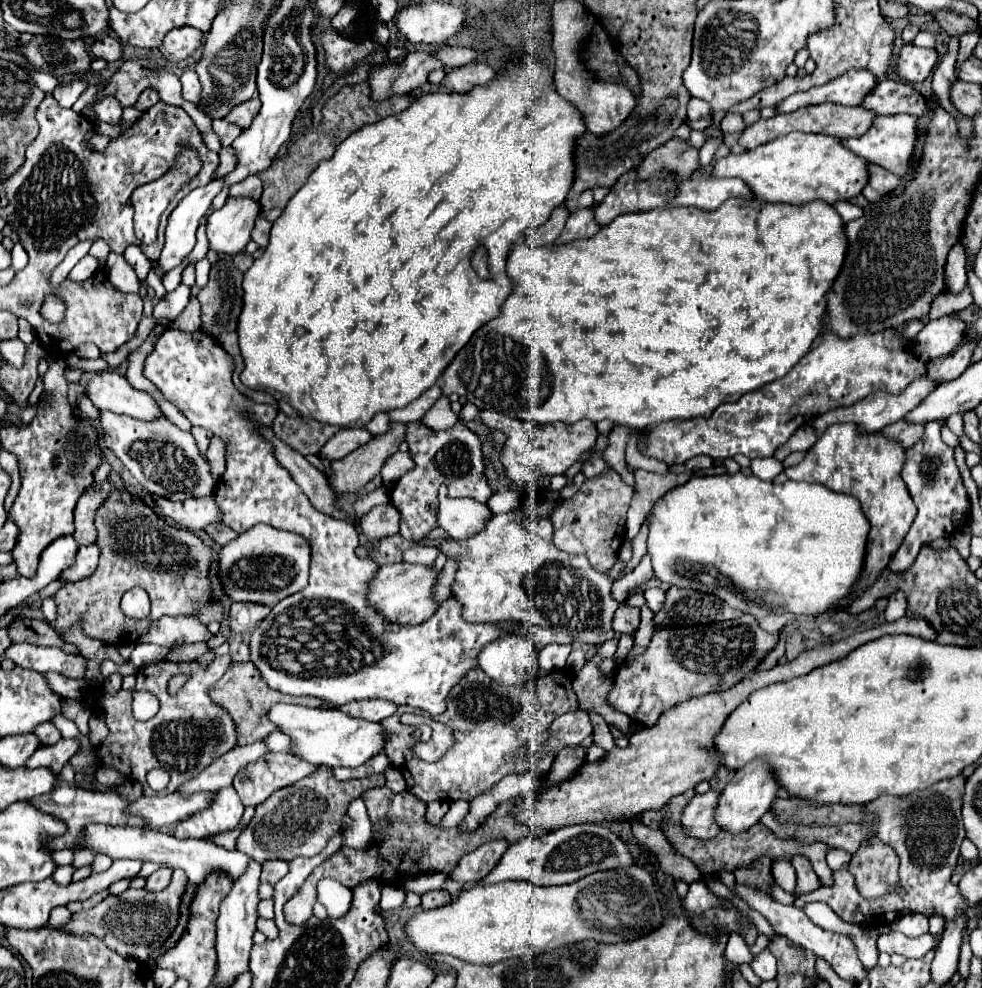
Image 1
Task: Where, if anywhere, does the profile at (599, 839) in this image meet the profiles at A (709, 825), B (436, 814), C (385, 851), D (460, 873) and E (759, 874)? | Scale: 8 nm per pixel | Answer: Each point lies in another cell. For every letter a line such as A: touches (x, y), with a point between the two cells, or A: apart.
A: apart
B: apart
C: touches (520, 839)
D: touches (496, 864)
E: apart

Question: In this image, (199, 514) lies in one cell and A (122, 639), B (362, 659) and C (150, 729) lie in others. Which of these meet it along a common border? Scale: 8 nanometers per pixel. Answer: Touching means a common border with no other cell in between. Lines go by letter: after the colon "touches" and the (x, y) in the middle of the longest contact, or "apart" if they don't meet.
A: touches (183, 528)
B: touches (218, 507)
C: apart

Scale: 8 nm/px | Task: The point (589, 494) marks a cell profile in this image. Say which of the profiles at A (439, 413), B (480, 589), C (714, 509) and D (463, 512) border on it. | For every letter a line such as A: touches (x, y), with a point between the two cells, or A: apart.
A: apart
B: touches (580, 554)
C: apart
D: apart

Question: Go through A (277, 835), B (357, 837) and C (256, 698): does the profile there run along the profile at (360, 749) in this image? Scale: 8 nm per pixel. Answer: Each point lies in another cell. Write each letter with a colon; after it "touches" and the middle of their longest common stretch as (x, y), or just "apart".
A: touches (326, 766)
B: apart
C: touches (291, 703)

